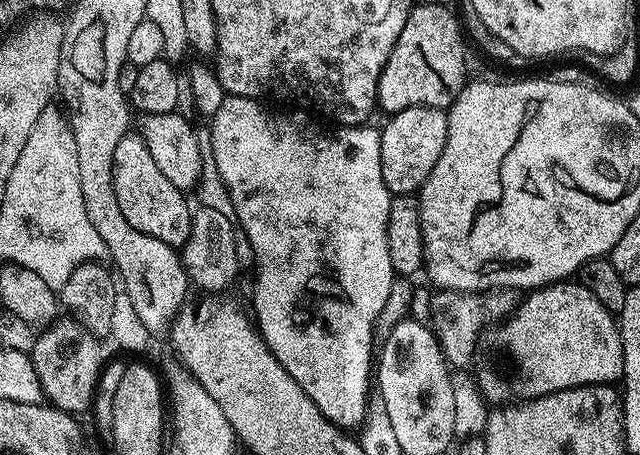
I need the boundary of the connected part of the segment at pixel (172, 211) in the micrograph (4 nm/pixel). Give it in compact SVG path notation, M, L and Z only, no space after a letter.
M127 134L120 138L112 158L112 182L120 211L129 227L173 246L186 243L190 233L191 205L186 205L184 192L164 178L141 135Z

